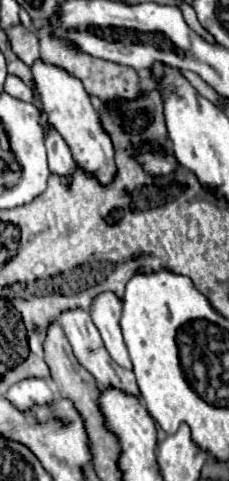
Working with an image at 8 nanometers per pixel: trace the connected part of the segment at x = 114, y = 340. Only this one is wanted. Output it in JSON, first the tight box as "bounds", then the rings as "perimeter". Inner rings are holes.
{"bounds":[89,291,133,369],"perimeter":[[[103,291],[93,299],[93,303],[89,307],[89,315],[91,315],[95,327],[99,329],[103,345],[105,345],[107,353],[111,355],[111,359],[117,365],[131,369],[133,365],[129,361],[129,351],[125,349],[123,335],[119,329],[121,299],[113,291]]]}

